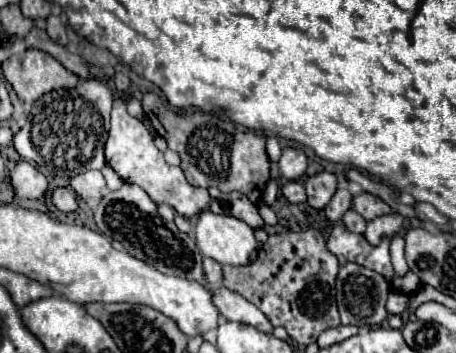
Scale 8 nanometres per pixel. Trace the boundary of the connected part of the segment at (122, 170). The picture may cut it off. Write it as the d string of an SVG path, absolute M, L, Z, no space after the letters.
M122 98L114 100L112 122L110 122L110 132L108 132L104 152L106 152L106 164L126 184L136 184L142 190L146 190L154 202L164 202L164 204L172 206L180 216L186 216L188 220L194 218L196 214L200 214L202 210L206 210L206 206L210 202L208 190L190 186L180 168L166 164L164 154L154 146L154 138L148 132L148 128L138 118L132 118L126 112L126 102Z

